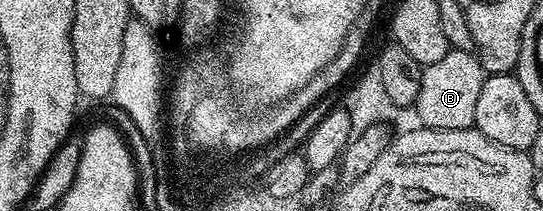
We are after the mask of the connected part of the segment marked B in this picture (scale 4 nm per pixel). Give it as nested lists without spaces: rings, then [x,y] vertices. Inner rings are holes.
[[[449,49],[441,61],[424,67],[421,77],[421,93],[417,93],[414,114],[419,114],[418,122],[433,129],[472,129],[477,117],[477,96],[485,78],[478,55],[469,51]]]

